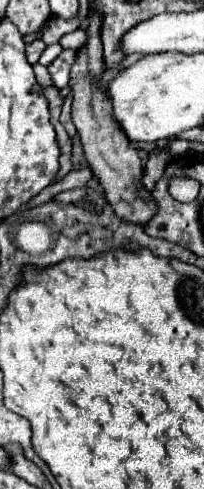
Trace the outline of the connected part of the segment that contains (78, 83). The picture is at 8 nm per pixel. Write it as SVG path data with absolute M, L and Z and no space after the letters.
M90 16L88 26L88 42L84 48L78 50L78 60L72 70L72 92L74 92L74 104L72 104L72 122L78 130L78 136L82 140L82 148L86 154L86 160L90 162L90 168L100 178L100 184L106 192L106 200L114 208L116 216L122 220L134 222L134 224L146 224L150 216L158 212L158 204L152 198L152 192L142 184L144 168L138 156L138 150L128 142L124 132L118 128L118 124L112 118L110 112L110 100L102 88L96 86L98 76L102 74L104 58L102 58L102 42L100 42L100 20L98 16Z

